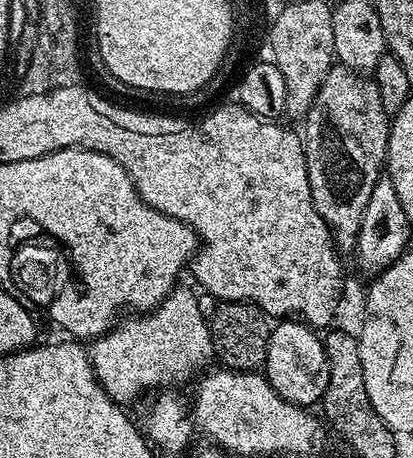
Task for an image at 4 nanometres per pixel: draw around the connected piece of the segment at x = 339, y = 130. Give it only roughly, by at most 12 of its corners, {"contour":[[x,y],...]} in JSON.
{"contour":[[334,65],[302,120],[314,209],[356,249],[388,157],[375,78]]}

